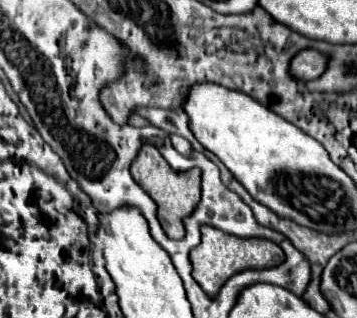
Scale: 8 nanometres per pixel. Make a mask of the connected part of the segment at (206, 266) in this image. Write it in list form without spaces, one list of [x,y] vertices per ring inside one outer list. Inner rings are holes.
[[[203,225],[201,227],[201,243],[191,249],[189,253],[189,261],[191,261],[191,275],[193,279],[201,285],[201,289],[207,293],[207,295],[217,295],[221,285],[235,273],[239,271],[245,271],[245,269],[263,269],[263,267],[275,267],[279,265],[281,261],[285,261],[285,255],[283,255],[283,249],[269,241],[269,239],[241,239],[241,237],[235,237],[235,235],[229,235],[217,227],[211,227],[211,225]]]

